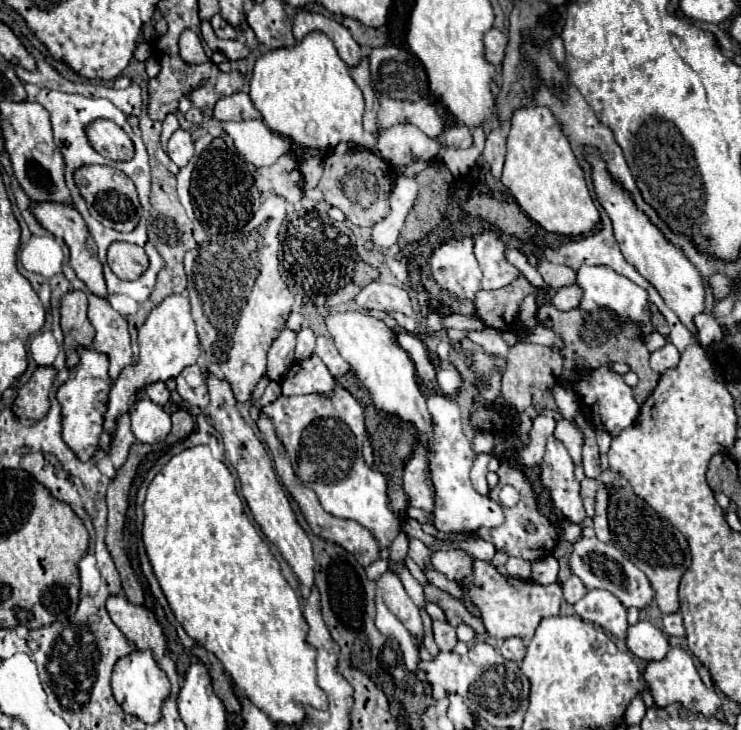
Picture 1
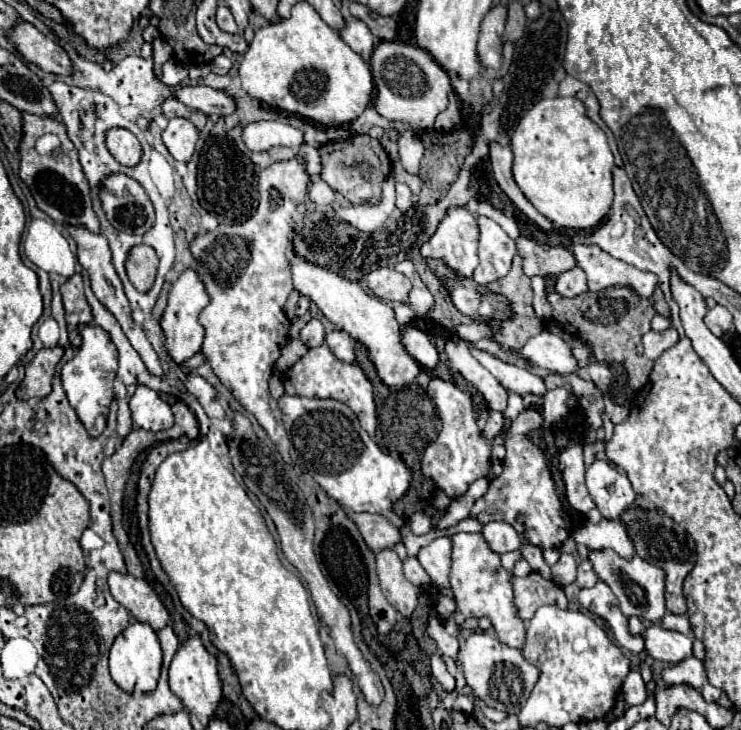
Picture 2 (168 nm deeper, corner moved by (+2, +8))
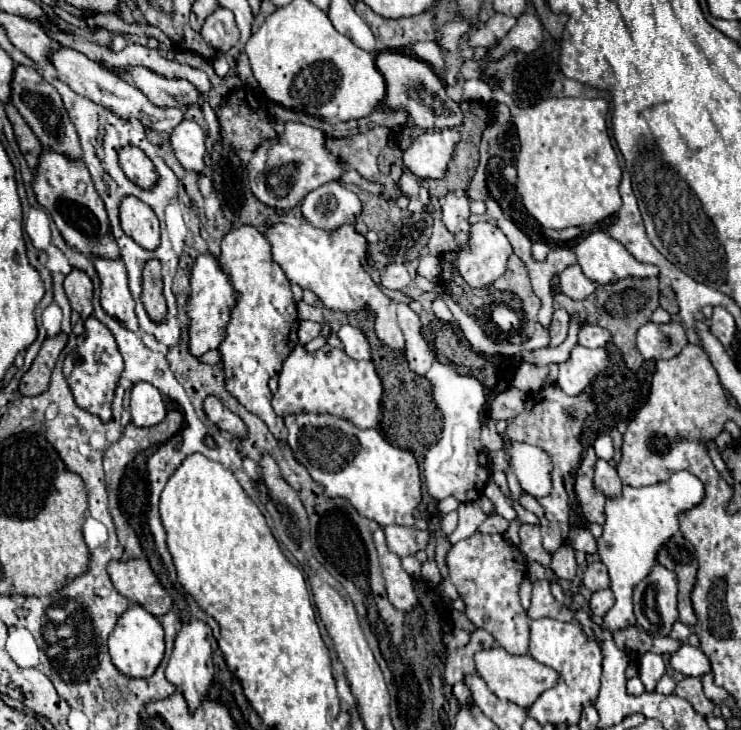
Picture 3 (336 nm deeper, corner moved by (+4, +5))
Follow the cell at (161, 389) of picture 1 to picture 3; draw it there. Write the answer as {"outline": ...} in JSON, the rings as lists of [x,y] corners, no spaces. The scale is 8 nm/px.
{"outline":[[[91,256],[95,270],[101,278],[101,306],[119,320],[125,328],[137,331],[139,328],[133,296],[127,284],[127,270],[121,260],[99,260],[99,256]]]}

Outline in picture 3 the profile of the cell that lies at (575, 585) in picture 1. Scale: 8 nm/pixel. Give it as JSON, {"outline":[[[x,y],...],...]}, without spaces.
{"outline":[[[593,562],[587,566],[583,574],[583,586],[587,586],[591,592],[597,592],[601,588],[609,588],[609,584],[611,584],[609,572],[603,562]]]}

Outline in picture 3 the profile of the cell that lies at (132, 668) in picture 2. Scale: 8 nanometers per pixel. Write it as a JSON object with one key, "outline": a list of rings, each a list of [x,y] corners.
{"outline":[[[135,604],[129,606],[117,620],[113,632],[109,634],[109,654],[113,664],[119,668],[119,672],[135,678],[147,678],[155,672],[165,652],[165,640],[163,640],[163,626],[161,622],[147,612],[143,606]]]}

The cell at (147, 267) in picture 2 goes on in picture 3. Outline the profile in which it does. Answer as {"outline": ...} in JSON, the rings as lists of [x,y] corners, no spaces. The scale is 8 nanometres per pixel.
{"outline":[[[149,260],[143,268],[143,304],[153,322],[163,322],[167,316],[167,302],[163,296],[163,278],[159,260]]]}

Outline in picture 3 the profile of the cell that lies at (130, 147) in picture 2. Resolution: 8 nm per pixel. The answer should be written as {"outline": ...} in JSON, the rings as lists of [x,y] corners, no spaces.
{"outline":[[[123,148],[123,152],[119,152],[119,164],[125,176],[143,190],[151,190],[159,182],[153,162],[139,148]]]}

